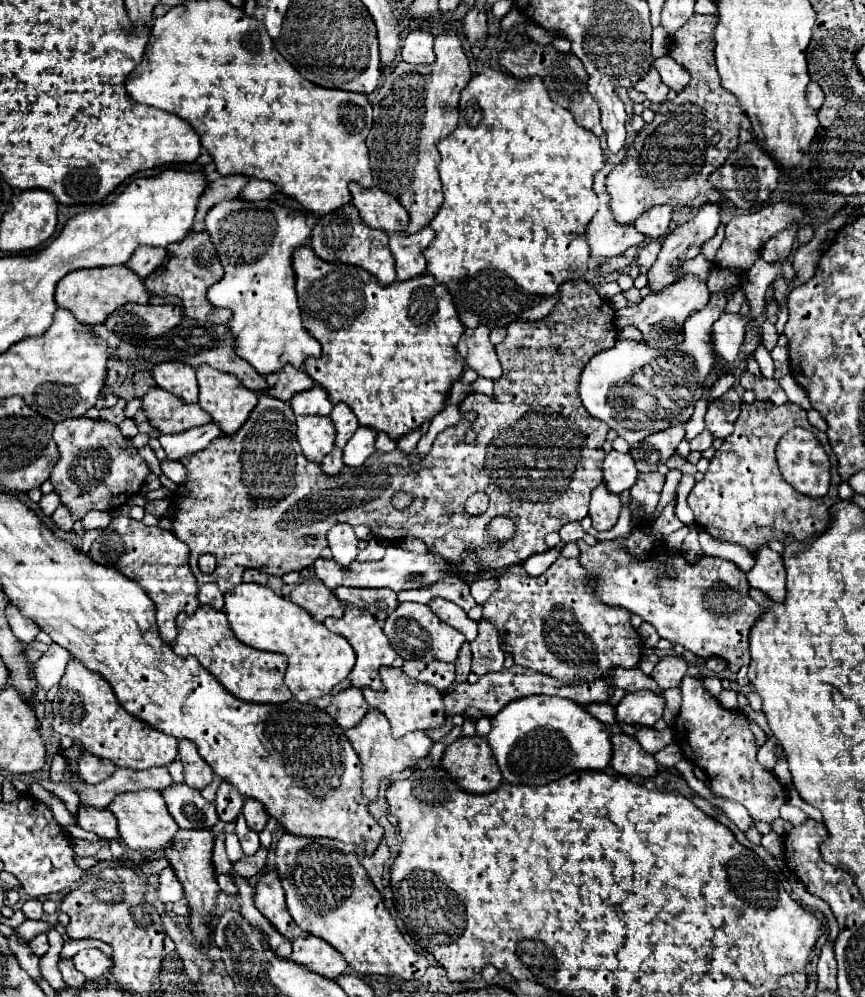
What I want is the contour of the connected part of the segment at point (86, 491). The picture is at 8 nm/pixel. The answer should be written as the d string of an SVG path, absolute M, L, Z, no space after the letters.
M74 417L56 423L54 441L58 445L60 459L50 473L50 481L54 485L54 493L60 495L60 503L68 507L74 521L82 521L84 515L94 509L110 511L124 505L124 497L136 495L144 479L150 475L146 461L114 423Z

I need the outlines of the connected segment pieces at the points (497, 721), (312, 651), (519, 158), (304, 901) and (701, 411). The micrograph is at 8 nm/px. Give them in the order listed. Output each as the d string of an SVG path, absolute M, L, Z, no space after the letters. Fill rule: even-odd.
M542 695L522 697L506 705L490 723L492 731L486 741L502 771L502 779L510 785L548 785L574 771L604 771L610 765L612 745L608 729L586 713L582 705L574 705L574 701Z
M240 583L224 595L224 613L238 641L248 647L282 653L288 657L286 685L296 701L310 703L328 695L344 681L354 667L354 649L342 635L334 635L322 623L316 623L308 613L290 599L276 595L270 587L258 583Z
M484 69L482 73L474 75L472 81L462 91L458 111L460 111L458 127L454 129L452 135L448 135L444 141L438 143L438 151L440 151L438 171L440 171L440 179L444 187L444 205L440 207L438 215L430 221L430 227L436 231L436 237L424 251L424 257L428 261L428 273L440 285L448 287L454 299L454 305L458 309L460 321L468 329L476 329L478 325L496 329L496 327L508 327L512 321L540 321L558 303L558 287L566 281L582 279L584 273L588 271L590 249L586 241L586 225L592 221L600 203L598 195L592 189L592 183L594 183L596 171L600 171L606 163L602 147L600 147L600 139L588 129L580 127L568 109L560 107L558 103L550 99L548 89L544 87L544 81L540 77L530 77L522 81L500 69Z
M284 833L276 845L276 871L294 923L332 945L356 973L388 975L402 981L416 981L426 973L426 957L416 953L398 931L382 895L358 863L354 845Z
M704 391L704 397L696 403L694 415L684 425L684 429L686 429L686 441L692 441L698 433L704 431L704 415L706 415L706 407L708 407L708 399L706 397L708 397L708 391Z

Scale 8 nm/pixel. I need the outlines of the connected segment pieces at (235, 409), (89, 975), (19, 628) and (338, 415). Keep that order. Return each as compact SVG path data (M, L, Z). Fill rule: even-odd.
M202 365L196 369L198 373L198 385L200 385L200 401L198 405L210 413L212 423L216 423L224 435L234 435L244 423L246 417L252 413L252 409L258 403L258 395L250 389L244 389L236 377L230 377L218 369L210 369L208 365Z
M84 949L74 955L74 965L80 973L84 973L86 979L94 981L96 977L108 973L108 969L112 967L112 959L100 949Z
M8 605L8 607L6 607L6 617L8 617L8 623L10 623L10 627L12 627L12 633L14 633L22 643L32 643L32 641L36 639L40 627L38 627L34 621L22 617L22 613L18 613L18 609L14 609L14 605Z
M334 405L330 419L336 427L336 447L342 449L348 443L348 439L354 435L354 431L360 427L358 419L354 417L354 413L348 405Z

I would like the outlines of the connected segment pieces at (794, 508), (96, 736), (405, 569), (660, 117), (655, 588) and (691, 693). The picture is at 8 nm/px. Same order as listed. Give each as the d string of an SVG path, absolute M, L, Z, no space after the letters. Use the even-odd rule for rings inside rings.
M760 401L760 405L742 405L734 433L724 439L722 447L710 459L710 469L706 471L704 479L696 483L688 495L688 505L696 515L696 523L708 531L710 537L726 543L738 543L754 557L754 553L772 539L784 541L788 535L792 535L796 541L804 541L808 537L818 537L828 529L832 521L830 507L840 501L838 461L830 451L832 485L826 497L812 499L800 495L784 481L774 455L780 437L794 427L804 427L814 435L820 435L820 431L808 423L806 411L796 403L788 401L780 407L768 401Z
M72 659L62 681L56 699L52 701L54 711L54 731L58 735L72 737L84 751L110 759L116 767L126 769L148 769L154 765L170 765L178 755L178 739L166 733L160 733L138 721L138 717L130 715L118 703L110 683L90 669L86 669L80 661Z
M390 545L386 549L386 557L382 561L372 561L372 563L350 563L346 569L342 569L334 559L326 561L326 559L316 559L316 577L328 585L328 589L336 589L340 585L344 587L388 587L396 593L404 591L404 589L420 589L420 587L426 587L430 583L436 583L444 577L448 577L448 573L444 573L442 569L446 567L452 567L454 571L466 571L466 573L480 573L480 567L476 563L476 559L470 555L464 559L462 565L450 565L448 561L444 561L442 557L436 557L432 551L426 551L424 555L418 555L418 553L412 553L412 551L406 551L402 547L396 547L396 545Z
M694 15L678 33L674 33L670 43L670 57L674 61L680 61L682 67L690 73L690 85L682 89L674 101L662 103L656 111L656 117L650 125L644 125L642 131L636 135L634 143L628 147L622 163L614 167L614 171L606 179L608 195L610 195L610 209L616 215L616 221L626 225L634 223L640 213L654 205L670 205L670 207L702 207L706 203L722 205L726 197L710 185L708 177L712 171L722 167L726 163L726 157L734 153L738 147L738 133L740 133L740 119L744 117L742 109L738 107L738 101L720 85L720 77L716 73L714 65L714 21L718 21L716 15Z
M620 539L602 541L602 543L596 543L596 545L588 545L584 541L578 541L578 547L582 551L582 555L580 555L582 567L586 567L588 571L598 575L596 595L606 605L624 607L630 613L640 615L644 621L654 625L654 629L658 631L658 635L662 639L668 639L670 643L680 643L684 649L692 651L696 657L702 657L702 659L720 657L720 659L724 659L732 673L738 673L740 667L750 663L748 637L750 637L750 629L752 629L754 621L758 621L758 617L762 615L762 607L748 595L750 585L748 585L744 573L732 561L702 555L698 559L698 563L690 565L682 555L672 557L668 553L666 553L668 559L660 559L660 555L652 555L650 559L640 561L620 547ZM660 563L662 565L672 565L676 569L676 579L670 579L670 577L660 579L656 575L656 569L658 569Z
M684 677L680 683L680 693L682 705L674 721L674 743L682 749L684 757L706 771L714 795L742 803L752 819L766 823L778 819L780 805L788 801L788 791L770 771L762 769L758 763L758 747L754 745L748 717L738 711L724 709L696 677Z

